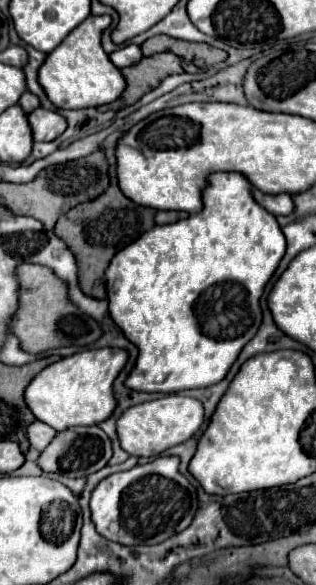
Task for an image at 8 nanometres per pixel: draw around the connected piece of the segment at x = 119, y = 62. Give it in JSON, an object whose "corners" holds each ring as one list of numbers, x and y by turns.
{"corners":[[129,44,129,46,119,48,119,50,115,50,115,52,109,54,109,60,111,60,117,68,131,66,131,64,135,64,139,58,141,58,141,48,139,48,137,44]]}

